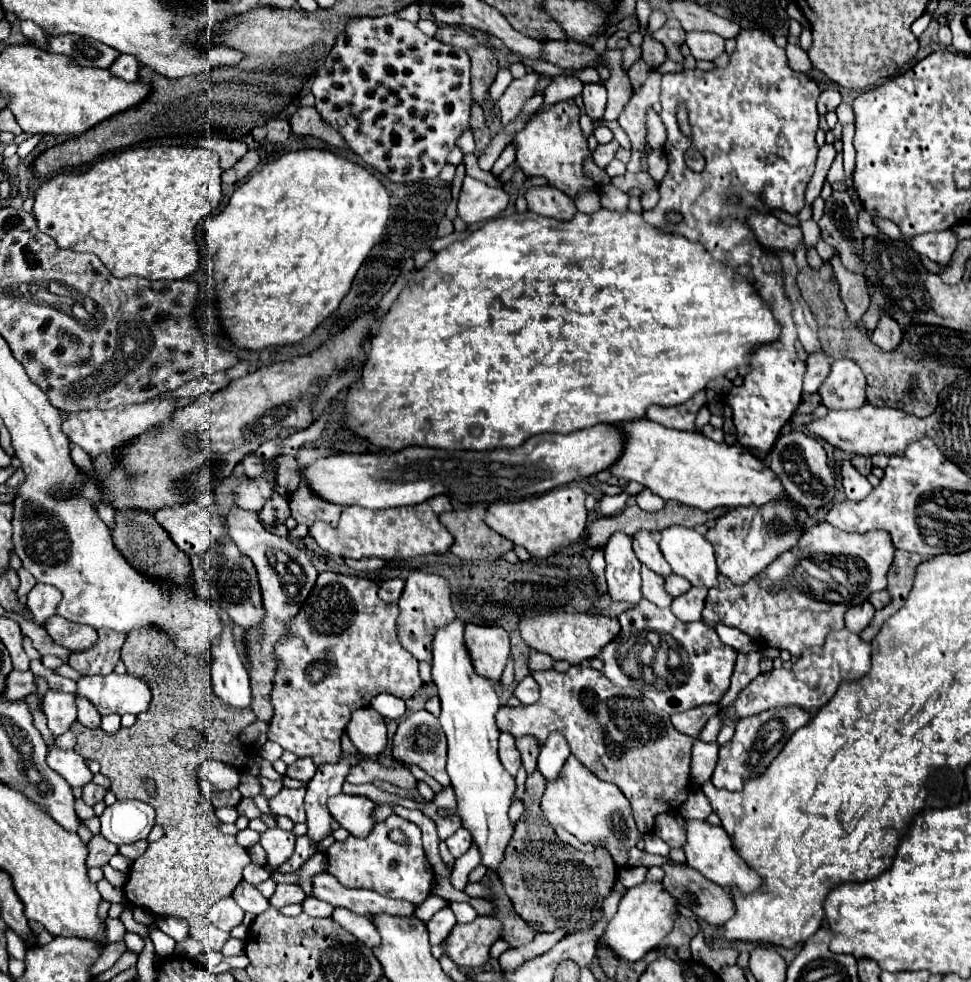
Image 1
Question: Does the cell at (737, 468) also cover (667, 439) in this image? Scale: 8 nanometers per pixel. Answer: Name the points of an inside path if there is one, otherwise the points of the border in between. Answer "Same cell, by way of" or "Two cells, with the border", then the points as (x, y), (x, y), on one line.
Same cell, by way of (727, 469)

